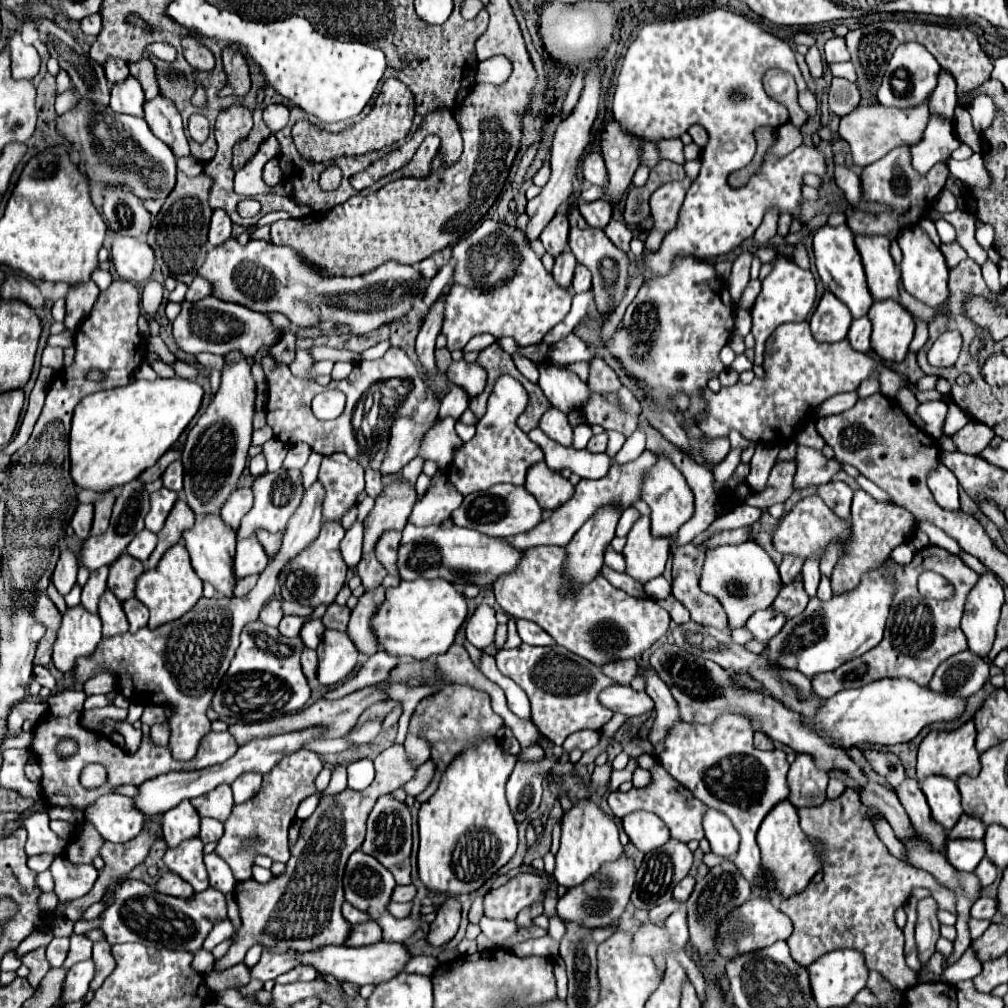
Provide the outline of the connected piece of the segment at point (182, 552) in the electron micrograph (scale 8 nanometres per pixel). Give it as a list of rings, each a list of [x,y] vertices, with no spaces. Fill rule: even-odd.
[[[180,543],[170,547],[170,551],[166,551],[166,555],[160,559],[158,567],[154,571],[144,571],[136,583],[136,599],[142,601],[150,611],[150,623],[148,623],[150,629],[180,619],[196,605],[200,597],[202,597],[202,581],[194,575],[194,569],[190,565],[190,555],[186,547]]]

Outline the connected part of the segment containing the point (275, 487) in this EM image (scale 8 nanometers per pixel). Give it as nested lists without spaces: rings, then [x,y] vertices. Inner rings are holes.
[[[278,469],[274,473],[264,473],[254,479],[252,493],[254,493],[254,507],[242,519],[242,525],[238,529],[238,539],[246,537],[246,535],[256,535],[256,529],[266,529],[270,533],[278,533],[286,527],[286,521],[298,509],[298,503],[302,501],[302,495],[304,495],[300,471]]]

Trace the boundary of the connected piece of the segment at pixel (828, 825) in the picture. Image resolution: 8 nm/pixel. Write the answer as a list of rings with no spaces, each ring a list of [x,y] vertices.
[[[846,789],[838,799],[824,801],[822,807],[798,811],[800,827],[814,843],[822,859],[822,883],[810,883],[806,891],[780,901],[780,911],[790,917],[794,931],[786,941],[792,957],[808,967],[812,961],[834,949],[858,949],[866,955],[866,965],[882,973],[896,989],[906,991],[918,983],[916,973],[904,959],[904,935],[894,923],[894,909],[904,905],[912,887],[924,887],[936,899],[938,907],[956,913],[956,897],[952,891],[934,883],[934,877],[910,867],[894,857],[878,839],[874,825],[866,819],[870,809],[860,803],[858,789]]]

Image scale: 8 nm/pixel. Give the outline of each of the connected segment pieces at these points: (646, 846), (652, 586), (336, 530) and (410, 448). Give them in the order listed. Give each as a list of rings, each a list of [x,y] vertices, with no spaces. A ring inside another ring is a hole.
[[[632,811],[630,815],[622,817],[622,827],[630,841],[644,853],[652,851],[654,847],[662,847],[662,843],[670,839],[666,823],[650,811]]]
[[[656,577],[656,579],[652,579],[650,583],[644,585],[644,591],[652,599],[666,599],[672,593],[672,585],[664,577]]]
[[[322,521],[320,535],[296,557],[290,559],[290,563],[284,565],[280,571],[280,593],[284,601],[296,601],[302,605],[320,605],[320,603],[334,603],[338,591],[346,583],[348,567],[338,551],[338,545],[342,541],[342,535],[346,531],[342,529],[340,521]]]
[[[398,417],[394,419],[390,427],[390,439],[388,439],[388,451],[384,455],[380,473],[382,475],[396,475],[402,471],[402,467],[412,461],[418,451],[420,443],[428,429],[438,425],[440,419],[432,423],[416,423],[410,417]]]

